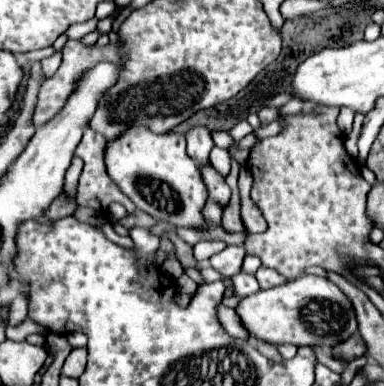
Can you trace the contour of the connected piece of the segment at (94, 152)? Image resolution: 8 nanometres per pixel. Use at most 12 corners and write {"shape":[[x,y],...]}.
{"shape":[[86,130],[76,148],[84,160],[80,206],[106,214],[120,202],[136,206],[106,174],[106,138]]}

